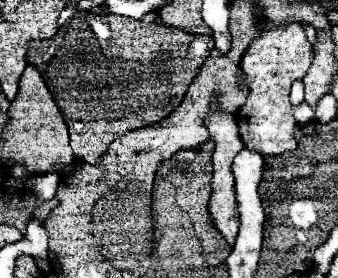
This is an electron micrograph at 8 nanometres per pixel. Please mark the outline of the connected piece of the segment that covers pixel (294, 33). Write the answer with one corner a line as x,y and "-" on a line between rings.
299,23
265,29
263,35
249,45
241,61
241,75
247,79
249,97
247,103
235,115
239,135
247,149
265,155
279,155
283,151
291,151
297,147
293,135
297,121
293,117
293,109
289,103
289,89
295,79
305,77
311,61
311,43
307,41
305,31

